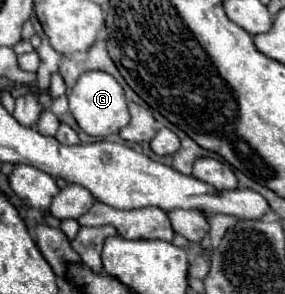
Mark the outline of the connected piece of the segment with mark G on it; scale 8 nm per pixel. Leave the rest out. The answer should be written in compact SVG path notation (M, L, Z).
M89 71L77 79L69 95L69 109L77 125L87 135L93 137L107 137L111 133L119 133L119 129L129 123L129 111L127 111L127 99L123 87L105 71Z

